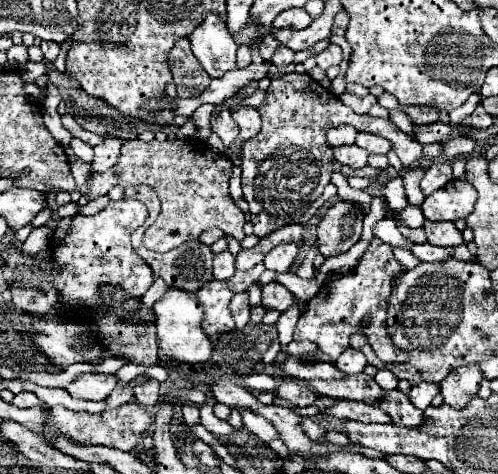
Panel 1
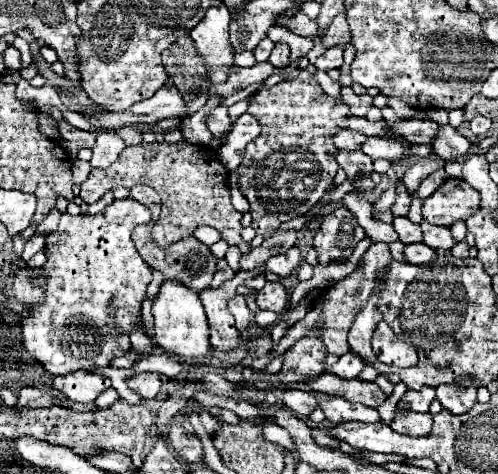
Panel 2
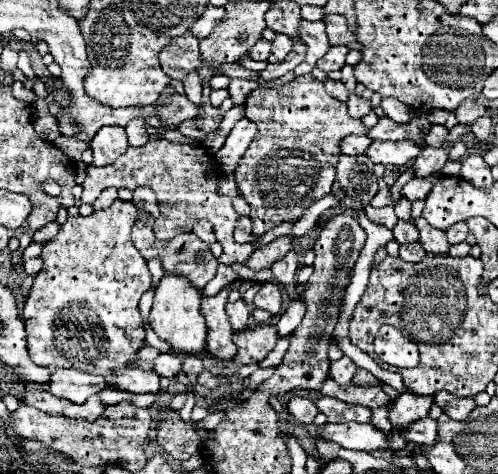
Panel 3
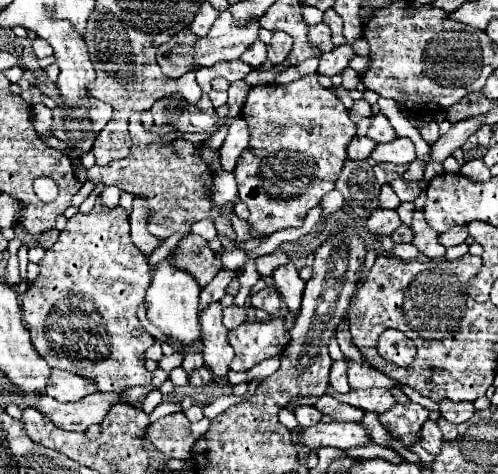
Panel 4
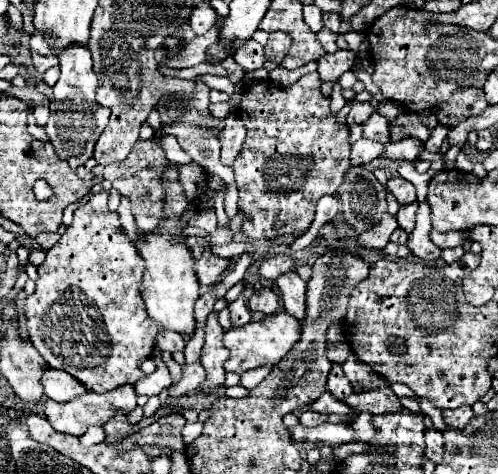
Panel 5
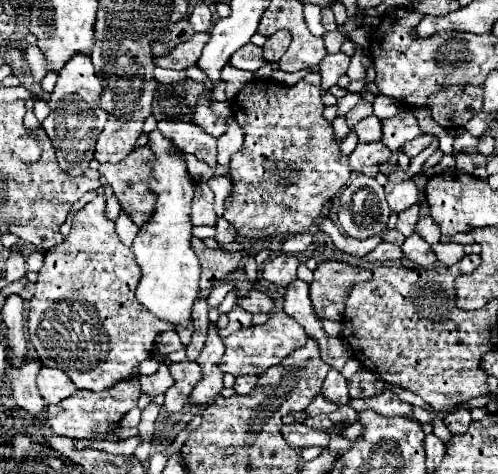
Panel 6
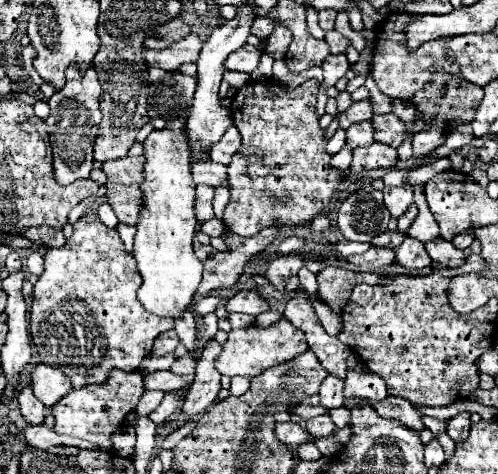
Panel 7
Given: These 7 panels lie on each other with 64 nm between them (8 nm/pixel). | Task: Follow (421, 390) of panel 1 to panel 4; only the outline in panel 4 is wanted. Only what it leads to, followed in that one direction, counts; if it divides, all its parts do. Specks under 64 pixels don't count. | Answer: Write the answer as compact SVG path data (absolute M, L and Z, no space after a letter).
M396 404L388 412L380 414L380 422L384 422L384 428L390 432L392 438L402 442L406 450L410 450L416 442L420 442L420 428L424 420L428 420L428 410L420 404Z

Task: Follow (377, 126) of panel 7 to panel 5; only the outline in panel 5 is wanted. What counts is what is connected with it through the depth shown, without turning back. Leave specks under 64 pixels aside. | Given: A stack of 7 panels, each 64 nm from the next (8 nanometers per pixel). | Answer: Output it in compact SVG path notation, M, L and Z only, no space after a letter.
M402 110L392 122L390 122L390 142L402 140L402 138L418 138L426 142L430 138L430 130L420 122L418 114Z

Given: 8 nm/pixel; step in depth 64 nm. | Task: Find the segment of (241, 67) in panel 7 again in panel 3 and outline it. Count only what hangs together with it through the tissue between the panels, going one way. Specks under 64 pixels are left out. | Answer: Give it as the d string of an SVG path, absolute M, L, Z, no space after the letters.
M260 38L246 56L252 58L252 60L268 60L268 52L270 52L270 42Z

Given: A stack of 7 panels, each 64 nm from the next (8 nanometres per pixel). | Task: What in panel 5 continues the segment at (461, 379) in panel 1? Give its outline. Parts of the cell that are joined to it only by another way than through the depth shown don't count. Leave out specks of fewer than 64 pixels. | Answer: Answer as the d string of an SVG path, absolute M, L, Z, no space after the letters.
M462 406L462 408L454 408L454 410L444 410L442 416L444 416L444 422L448 424L448 428L464 430L466 424L470 422L470 418L472 418L472 408Z

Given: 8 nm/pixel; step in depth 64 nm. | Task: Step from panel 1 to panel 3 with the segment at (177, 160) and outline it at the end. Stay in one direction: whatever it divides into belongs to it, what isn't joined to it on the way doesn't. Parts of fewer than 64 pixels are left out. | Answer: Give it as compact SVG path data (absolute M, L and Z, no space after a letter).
M150 140L146 146L140 148L128 148L126 154L122 154L114 164L108 164L104 168L90 166L84 180L84 192L82 202L92 204L98 194L104 190L104 186L116 186L116 188L128 188L136 190L140 186L146 186L156 192L156 202L160 206L160 216L154 220L152 228L158 240L172 240L176 234L190 232L196 220L208 220L214 226L216 238L226 250L226 264L246 264L248 256L252 254L252 244L238 244L232 238L236 220L240 218L236 210L232 208L232 200L228 196L220 196L216 192L216 180L220 176L220 168L214 160L214 156L200 144L180 144L180 142L168 142L168 140Z

